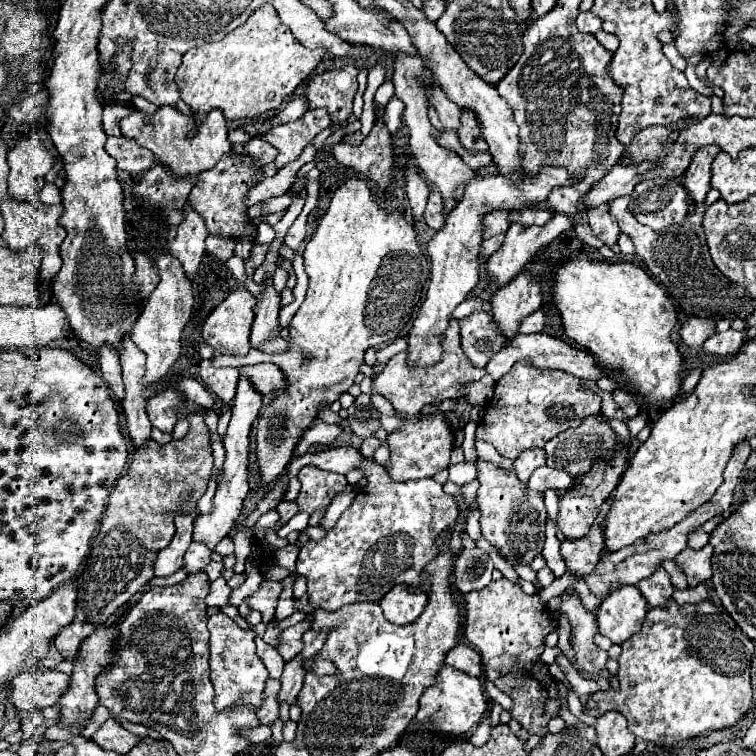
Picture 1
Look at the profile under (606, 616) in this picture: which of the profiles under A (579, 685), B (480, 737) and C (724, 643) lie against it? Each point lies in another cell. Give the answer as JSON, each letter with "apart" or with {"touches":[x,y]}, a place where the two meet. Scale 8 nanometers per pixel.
{"A":"apart","B":"apart","C":{"touches":[640,627]}}

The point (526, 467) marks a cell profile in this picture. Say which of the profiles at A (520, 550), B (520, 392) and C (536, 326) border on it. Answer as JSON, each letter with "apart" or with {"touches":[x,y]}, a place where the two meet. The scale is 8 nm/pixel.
{"A":{"touches":[518,478]},"B":{"touches":[525,450]},"C":"apart"}

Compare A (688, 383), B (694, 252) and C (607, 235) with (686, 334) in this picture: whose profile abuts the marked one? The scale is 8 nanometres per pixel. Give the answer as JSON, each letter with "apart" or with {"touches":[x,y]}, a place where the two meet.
{"A":"apart","B":{"touches":[701,317]},"C":"apart"}

